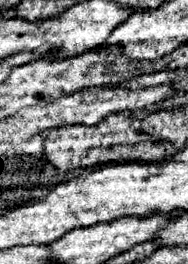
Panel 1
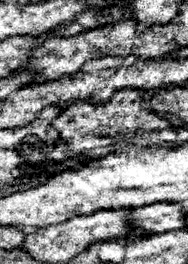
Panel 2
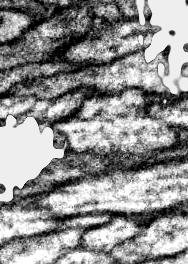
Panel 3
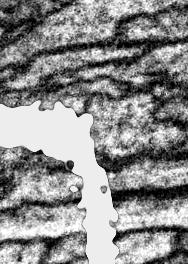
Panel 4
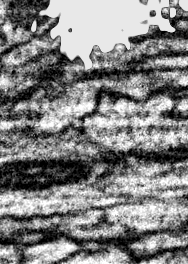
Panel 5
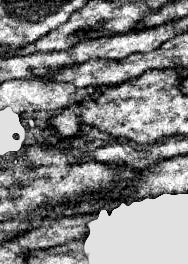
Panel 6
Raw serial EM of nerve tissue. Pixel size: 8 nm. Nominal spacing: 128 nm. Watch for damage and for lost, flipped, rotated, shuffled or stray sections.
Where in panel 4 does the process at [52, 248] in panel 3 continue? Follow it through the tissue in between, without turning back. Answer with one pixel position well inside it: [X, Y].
[14, 261]

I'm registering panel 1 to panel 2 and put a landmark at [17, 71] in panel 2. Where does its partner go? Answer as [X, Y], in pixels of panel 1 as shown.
[15, 84]

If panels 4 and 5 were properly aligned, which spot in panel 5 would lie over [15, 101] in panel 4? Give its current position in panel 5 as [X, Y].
[21, 100]

